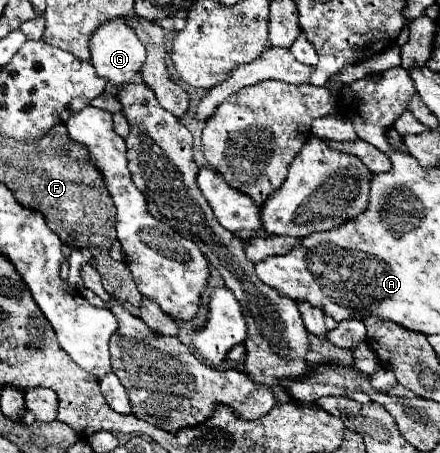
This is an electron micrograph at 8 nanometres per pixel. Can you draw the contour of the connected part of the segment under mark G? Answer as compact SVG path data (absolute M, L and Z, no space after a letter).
M110 19L110 21L102 23L90 39L90 53L92 53L90 63L94 65L96 73L102 79L106 79L108 83L112 83L114 87L128 85L132 81L132 77L140 71L140 67L146 59L146 47L140 43L140 39L132 31L132 27L128 27L124 23L124 19Z

